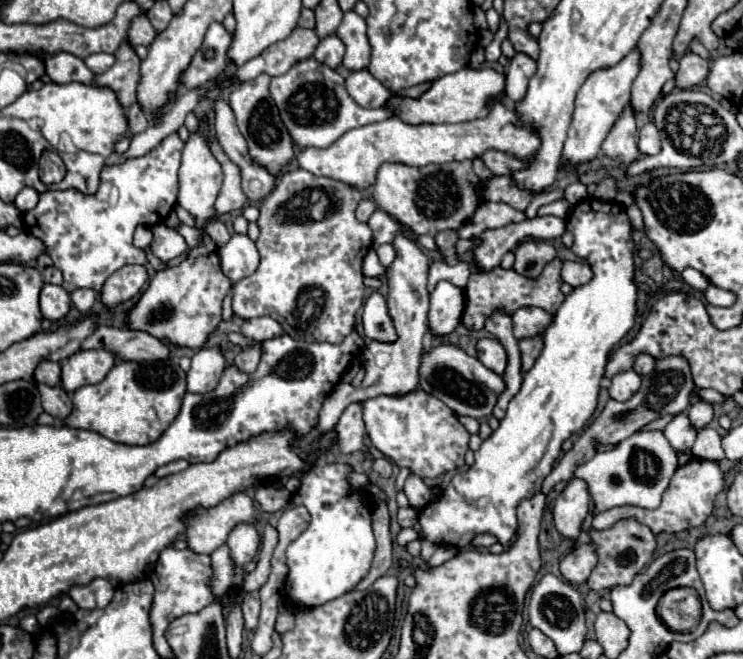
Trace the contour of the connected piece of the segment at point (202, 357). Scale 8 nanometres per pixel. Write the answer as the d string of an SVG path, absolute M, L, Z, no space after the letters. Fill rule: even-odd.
M220 346L200 348L192 356L192 368L188 370L188 392L210 392L216 388L222 372L226 368L224 352Z

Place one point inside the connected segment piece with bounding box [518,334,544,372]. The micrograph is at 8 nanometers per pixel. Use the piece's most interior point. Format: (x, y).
(531, 347)

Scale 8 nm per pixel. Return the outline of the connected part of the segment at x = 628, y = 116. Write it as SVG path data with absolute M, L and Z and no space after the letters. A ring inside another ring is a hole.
M628 104L610 134L602 142L602 152L618 162L630 164L638 156L638 128L636 128L636 112Z

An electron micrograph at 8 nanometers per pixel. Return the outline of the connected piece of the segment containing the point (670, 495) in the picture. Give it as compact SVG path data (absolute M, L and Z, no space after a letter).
M692 458L688 464L684 464L676 470L676 474L672 476L670 488L666 488L666 492L662 496L662 504L656 510L642 510L642 508L634 508L634 506L612 508L612 510L606 510L606 512L594 516L592 528L594 530L608 530L610 526L614 526L622 518L636 518L638 522L642 522L644 526L654 530L654 534L684 532L684 530L696 528L696 526L706 522L706 518L714 510L714 500L722 490L724 490L724 472L720 470L718 462Z

